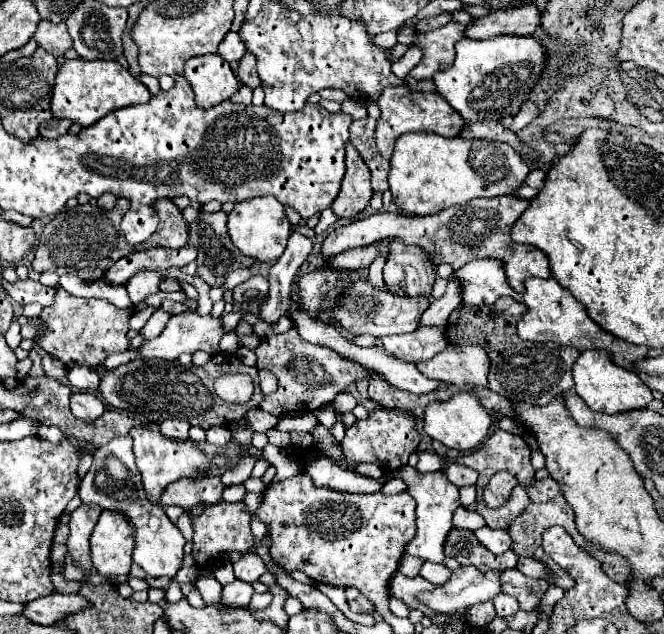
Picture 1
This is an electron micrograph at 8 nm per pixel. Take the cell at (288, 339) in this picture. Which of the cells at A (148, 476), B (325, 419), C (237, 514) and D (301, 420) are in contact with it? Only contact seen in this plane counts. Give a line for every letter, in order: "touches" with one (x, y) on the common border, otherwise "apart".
A: apart
B: touches (322, 405)
C: apart
D: touches (296, 413)

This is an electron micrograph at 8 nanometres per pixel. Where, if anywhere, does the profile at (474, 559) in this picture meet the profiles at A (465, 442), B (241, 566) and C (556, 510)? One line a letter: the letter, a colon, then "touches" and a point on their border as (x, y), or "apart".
A: apart
B: apart
C: touches (515, 551)

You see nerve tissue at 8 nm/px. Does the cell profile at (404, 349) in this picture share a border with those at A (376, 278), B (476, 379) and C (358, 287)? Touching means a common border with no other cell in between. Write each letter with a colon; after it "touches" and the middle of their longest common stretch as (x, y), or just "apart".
A: apart
B: touches (433, 356)
C: touches (397, 334)

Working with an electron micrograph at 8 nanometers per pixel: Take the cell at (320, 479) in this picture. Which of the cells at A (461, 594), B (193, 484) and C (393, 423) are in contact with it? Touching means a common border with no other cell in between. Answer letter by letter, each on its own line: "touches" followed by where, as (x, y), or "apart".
A: apart
B: apart
C: touches (342, 466)

